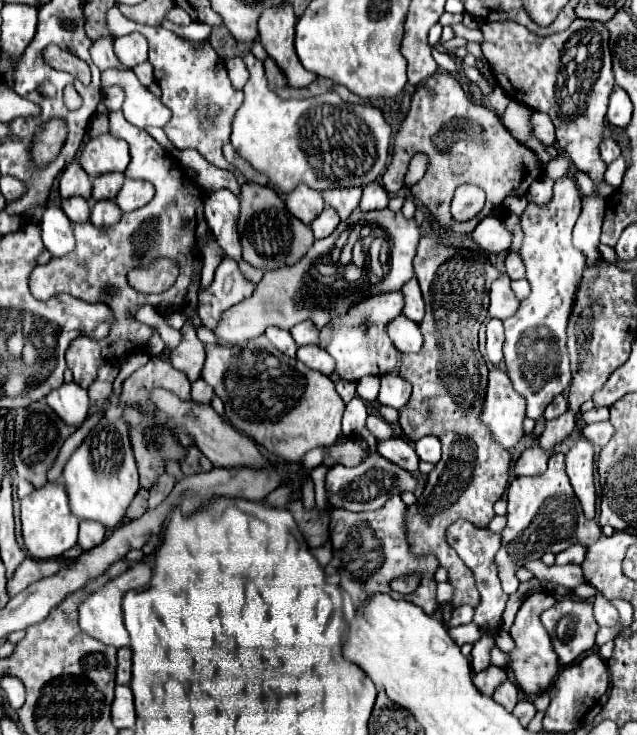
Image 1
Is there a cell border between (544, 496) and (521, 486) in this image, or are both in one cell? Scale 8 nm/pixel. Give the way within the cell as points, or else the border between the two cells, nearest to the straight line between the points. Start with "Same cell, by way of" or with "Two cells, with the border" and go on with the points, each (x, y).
Same cell, by way of (531, 496)

